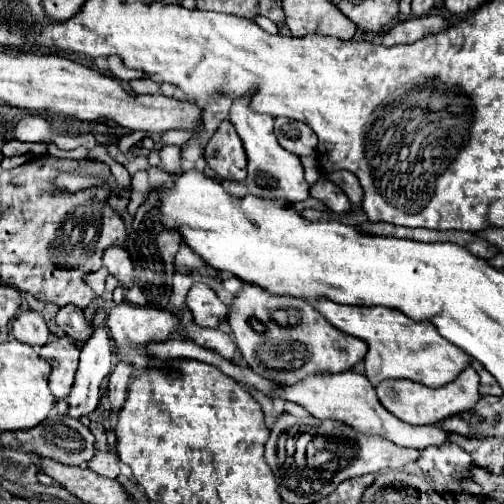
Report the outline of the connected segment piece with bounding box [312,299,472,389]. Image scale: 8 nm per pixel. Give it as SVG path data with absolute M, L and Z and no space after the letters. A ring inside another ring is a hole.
M316 299L312 305L342 333L366 341L370 354L366 354L363 363L365 375L372 385L378 385L384 379L404 377L436 389L436 387L444 387L446 383L452 383L456 375L460 375L466 367L472 365L472 357L464 353L460 347L456 347L454 343L440 337L438 331L432 327L432 323L428 321L416 323L398 309L350 307L350 305L330 303L328 299Z

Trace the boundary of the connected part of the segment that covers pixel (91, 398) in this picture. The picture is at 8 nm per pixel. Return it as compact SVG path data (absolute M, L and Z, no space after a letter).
M98 311L98 313L96 313L96 319L94 319L94 335L82 345L82 351L80 351L80 365L78 365L78 371L76 371L76 379L74 379L74 385L72 385L70 395L66 397L66 403L68 403L66 415L68 415L68 417L80 419L80 417L84 417L84 415L90 415L90 413L98 407L100 385L102 385L102 381L110 375L112 361L114 361L112 341L108 339L108 333L106 333L104 329L106 329L106 313L104 313L104 311Z

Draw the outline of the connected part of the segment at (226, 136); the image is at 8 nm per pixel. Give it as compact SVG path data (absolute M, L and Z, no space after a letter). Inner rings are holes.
M228 119L220 123L204 151L206 163L220 179L242 181L246 179L246 153L236 129Z

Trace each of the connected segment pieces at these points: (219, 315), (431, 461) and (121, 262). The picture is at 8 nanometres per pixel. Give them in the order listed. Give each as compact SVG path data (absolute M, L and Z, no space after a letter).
M194 283L186 295L186 305L192 311L194 323L200 327L218 327L226 321L228 307L216 297L206 283Z
M444 443L442 447L428 447L416 461L424 477L428 477L440 495L460 495L466 493L460 487L460 479L472 477L472 467L476 465L472 457L460 449L456 443Z
M110 247L104 253L104 267L108 273L116 275L116 279L122 285L131 286L134 272L134 263L124 247Z

